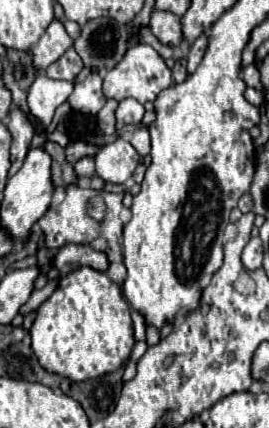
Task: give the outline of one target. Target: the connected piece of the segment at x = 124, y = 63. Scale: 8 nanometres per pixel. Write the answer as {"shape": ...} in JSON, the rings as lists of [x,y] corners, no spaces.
{"shape":[[[142,43],[132,45],[126,51],[126,55],[122,57],[122,61],[116,67],[112,67],[104,73],[104,95],[112,97],[112,99],[118,99],[118,101],[128,99],[128,97],[132,97],[140,103],[154,101],[170,85],[172,85],[170,67],[150,45],[142,45]]]}

